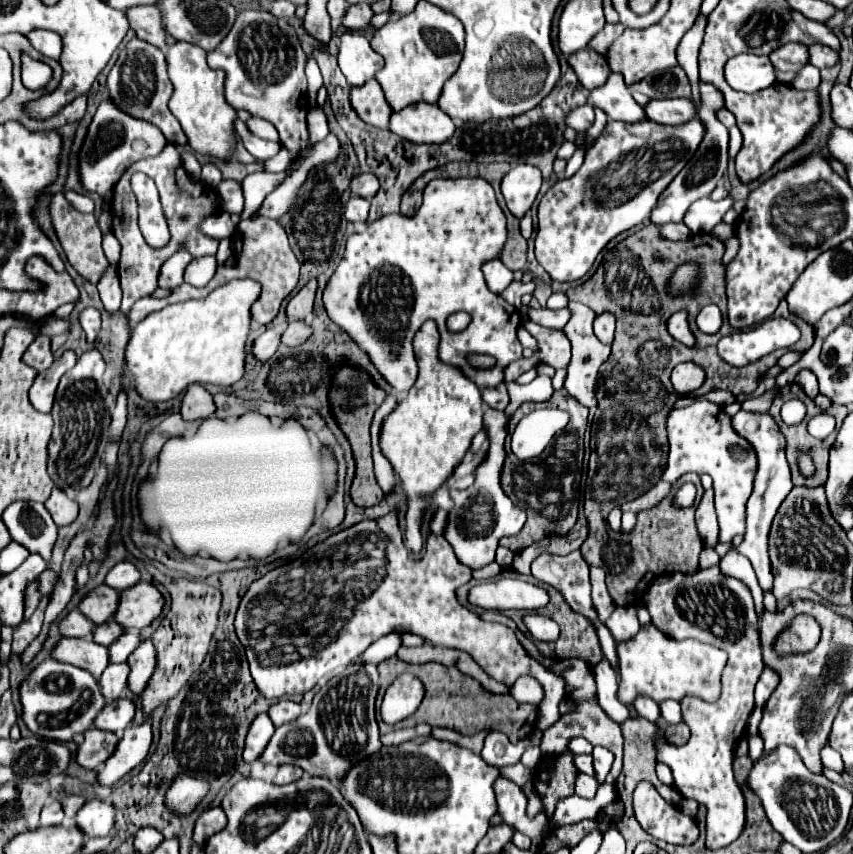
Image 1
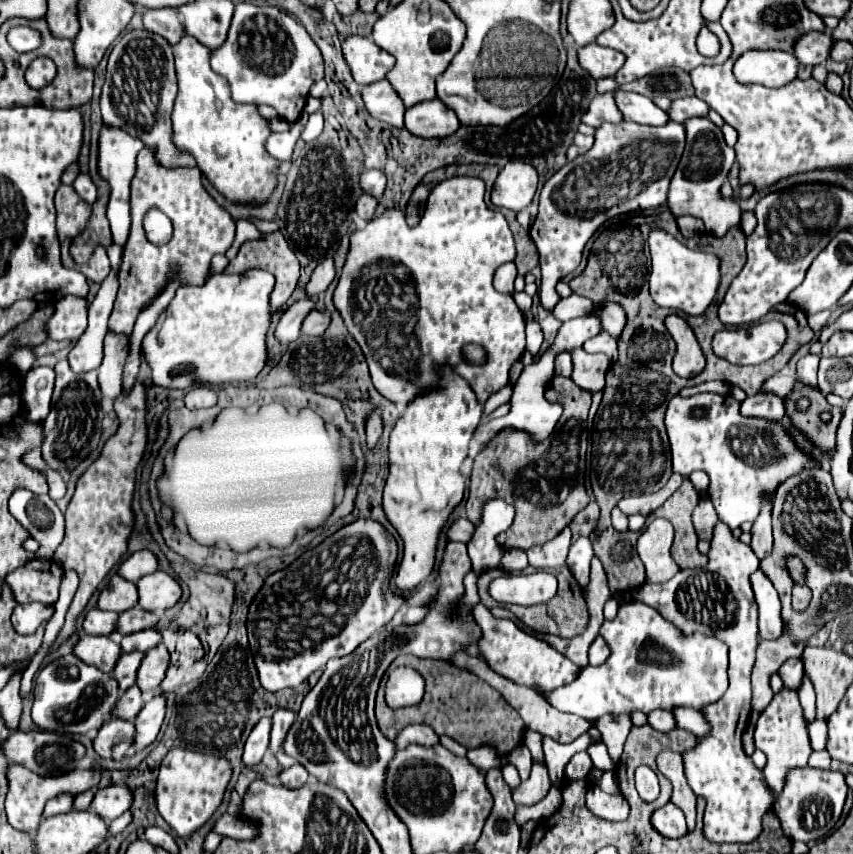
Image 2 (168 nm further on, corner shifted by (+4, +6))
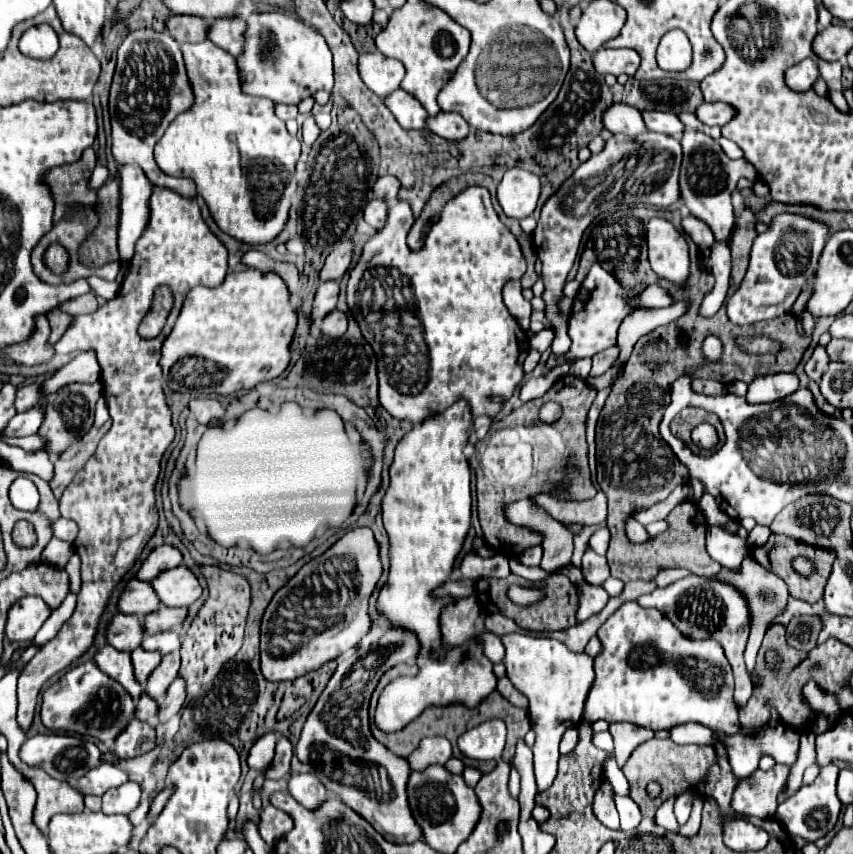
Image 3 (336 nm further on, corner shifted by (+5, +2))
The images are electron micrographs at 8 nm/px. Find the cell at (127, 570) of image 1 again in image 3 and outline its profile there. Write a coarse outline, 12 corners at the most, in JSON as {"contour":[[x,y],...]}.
{"contour":[[156,547],[140,565],[136,577],[152,581],[158,573],[182,563],[180,551]]}

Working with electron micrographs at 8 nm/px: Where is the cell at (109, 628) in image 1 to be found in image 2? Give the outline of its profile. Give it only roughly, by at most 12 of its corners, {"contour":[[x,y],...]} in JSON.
{"contour":[[135,607],[119,615],[119,633],[157,627],[159,615]]}

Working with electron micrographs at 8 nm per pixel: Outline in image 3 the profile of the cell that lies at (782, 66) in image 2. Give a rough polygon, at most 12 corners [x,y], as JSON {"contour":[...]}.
{"contour":[[808,57],[786,69],[784,81],[794,91],[808,91],[816,81],[816,61]]}

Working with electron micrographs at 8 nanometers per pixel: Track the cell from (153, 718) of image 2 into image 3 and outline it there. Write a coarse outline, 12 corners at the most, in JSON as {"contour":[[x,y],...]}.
{"contour":[[178,677],[158,703],[158,721],[168,721],[184,703],[184,681]]}

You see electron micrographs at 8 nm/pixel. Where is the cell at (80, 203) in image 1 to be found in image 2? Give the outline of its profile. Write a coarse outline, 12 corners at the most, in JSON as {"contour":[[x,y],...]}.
{"contour":[[81,173],[73,187],[87,203],[97,199],[89,173]]}

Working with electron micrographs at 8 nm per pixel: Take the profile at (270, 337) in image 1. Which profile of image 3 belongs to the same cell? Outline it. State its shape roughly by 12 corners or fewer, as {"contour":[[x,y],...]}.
{"contour":[[322,283],[312,303],[312,323],[336,305],[338,285]]}

